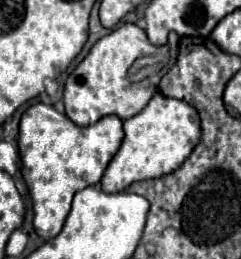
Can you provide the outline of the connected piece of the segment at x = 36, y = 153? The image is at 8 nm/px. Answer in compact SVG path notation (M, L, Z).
M34 103L24 111L18 134L20 171L32 199L33 226L42 239L50 241L62 231L74 193L100 183L102 173L118 151L122 139L124 129L116 115L106 115L94 125L78 127L52 105Z

